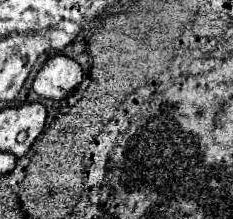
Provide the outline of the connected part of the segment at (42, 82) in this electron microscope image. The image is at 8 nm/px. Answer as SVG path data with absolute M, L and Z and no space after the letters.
M55 55L45 61L41 71L33 81L33 91L47 99L65 99L79 83L83 71L79 63L65 55Z

